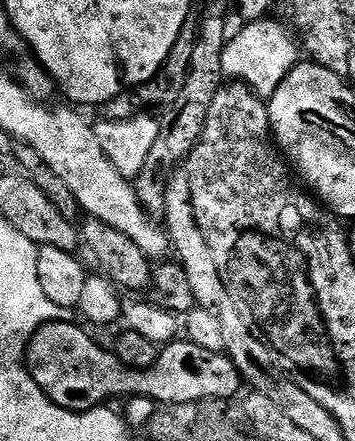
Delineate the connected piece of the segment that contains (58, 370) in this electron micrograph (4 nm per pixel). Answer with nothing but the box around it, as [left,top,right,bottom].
[26,321,242,411]

